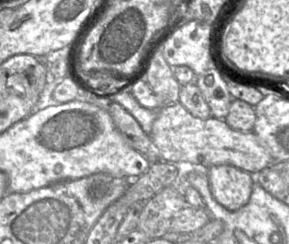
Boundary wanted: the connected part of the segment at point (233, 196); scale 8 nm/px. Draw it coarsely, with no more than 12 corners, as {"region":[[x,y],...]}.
{"region":[[229,164],[208,168],[215,200],[245,206],[255,176]]}

